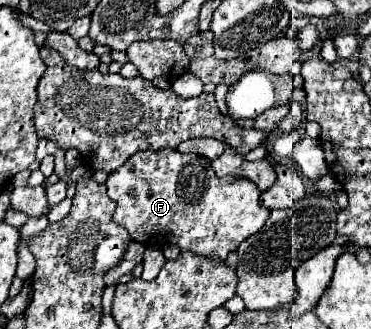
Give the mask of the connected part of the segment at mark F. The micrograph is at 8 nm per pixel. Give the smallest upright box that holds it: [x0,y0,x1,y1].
[105,149,269,259]

